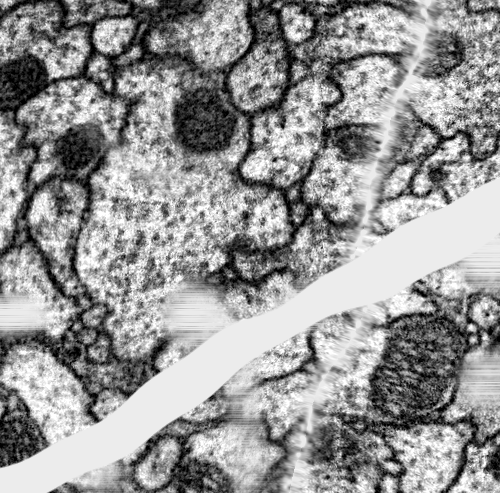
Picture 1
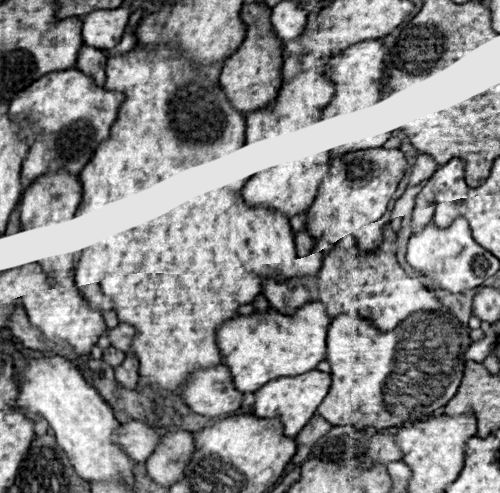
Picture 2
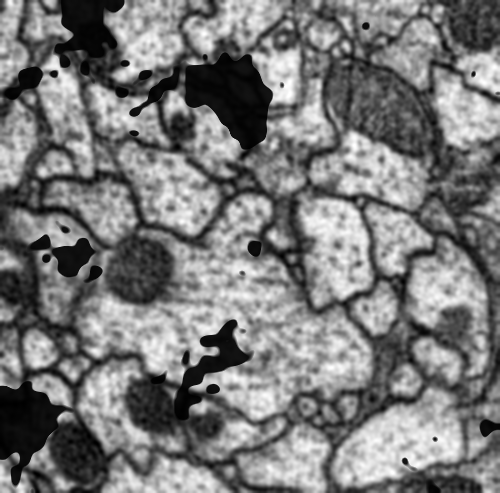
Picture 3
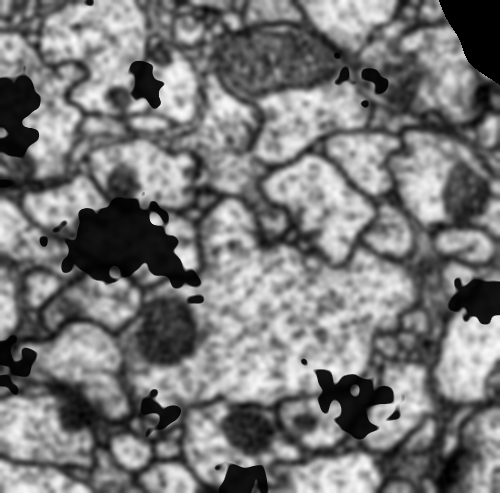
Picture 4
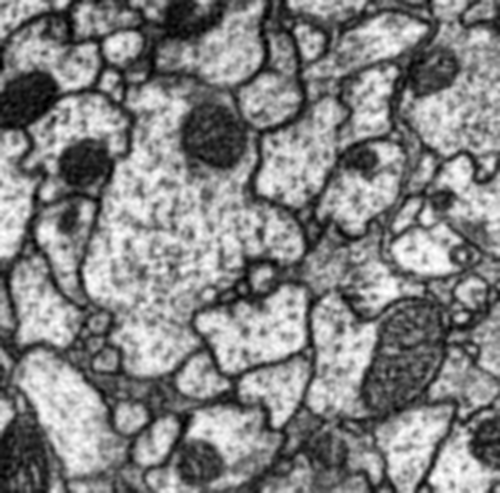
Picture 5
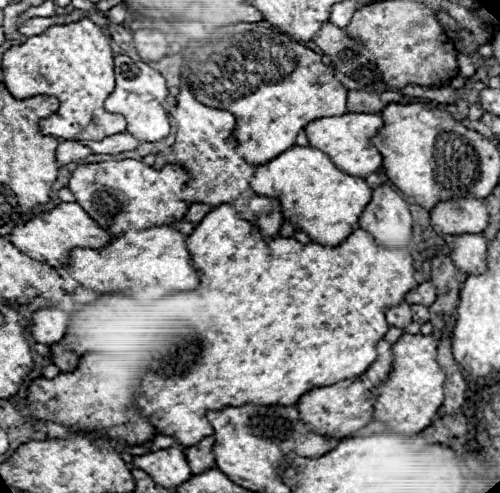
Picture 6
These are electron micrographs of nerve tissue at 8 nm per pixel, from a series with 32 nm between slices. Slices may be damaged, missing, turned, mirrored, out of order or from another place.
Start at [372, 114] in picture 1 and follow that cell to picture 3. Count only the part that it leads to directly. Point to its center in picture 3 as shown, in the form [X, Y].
[115, 114]

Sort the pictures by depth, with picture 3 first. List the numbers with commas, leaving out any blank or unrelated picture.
3, 5, 4, 1, 2, 6

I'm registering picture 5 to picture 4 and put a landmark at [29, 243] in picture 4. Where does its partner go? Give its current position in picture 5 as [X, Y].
[354, 52]

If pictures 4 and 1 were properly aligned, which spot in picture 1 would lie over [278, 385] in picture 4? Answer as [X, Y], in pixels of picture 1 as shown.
[105, 199]

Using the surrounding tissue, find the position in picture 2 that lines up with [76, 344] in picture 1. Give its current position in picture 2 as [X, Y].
[103, 364]

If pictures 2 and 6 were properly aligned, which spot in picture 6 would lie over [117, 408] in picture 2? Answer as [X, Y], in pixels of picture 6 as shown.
[456, 283]

